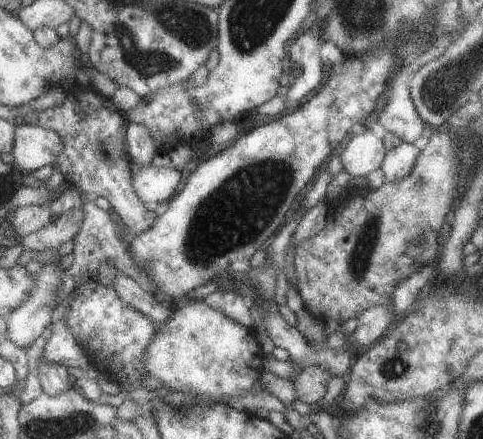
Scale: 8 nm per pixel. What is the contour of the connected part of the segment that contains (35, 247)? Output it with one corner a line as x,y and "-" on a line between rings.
71,209
55,221
47,223
43,229
29,233
25,237
17,237
17,243
23,247
23,251
45,251
45,249
59,249
65,241
71,241
83,223
83,209

